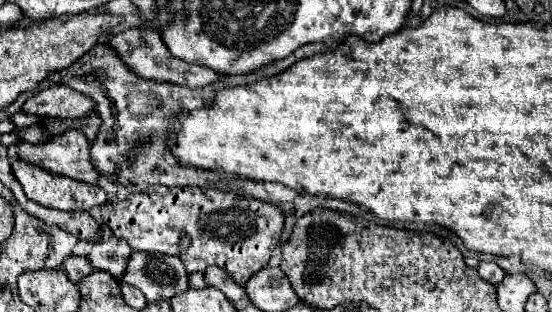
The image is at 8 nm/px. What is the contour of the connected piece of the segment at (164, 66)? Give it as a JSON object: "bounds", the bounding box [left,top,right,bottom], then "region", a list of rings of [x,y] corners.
{"bounds":[110,29,220,89],"region":[[[128,29],[128,31],[122,31],[122,33],[114,35],[110,39],[110,43],[118,51],[122,61],[132,71],[136,71],[136,75],[140,75],[144,79],[176,83],[176,85],[184,85],[184,87],[190,87],[190,89],[202,89],[202,87],[206,87],[210,83],[216,83],[220,79],[218,73],[210,71],[208,67],[186,63],[186,61],[180,61],[180,59],[172,57],[172,53],[166,49],[164,41],[160,39],[160,35],[156,31],[152,31],[152,29]]]}

